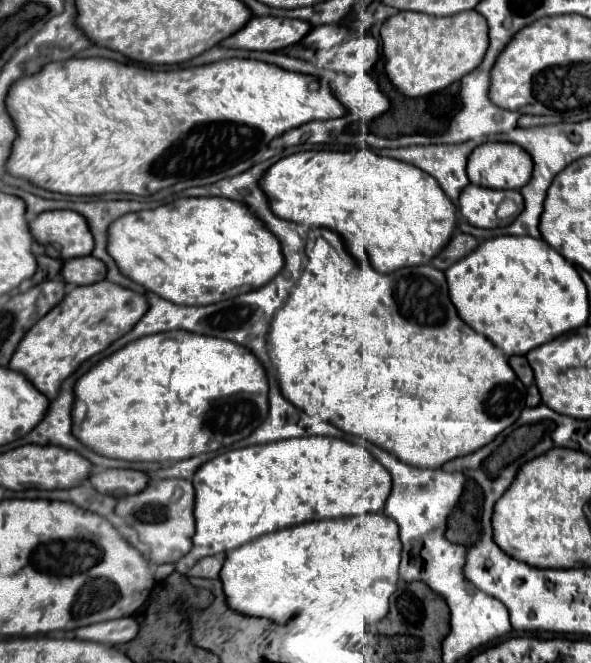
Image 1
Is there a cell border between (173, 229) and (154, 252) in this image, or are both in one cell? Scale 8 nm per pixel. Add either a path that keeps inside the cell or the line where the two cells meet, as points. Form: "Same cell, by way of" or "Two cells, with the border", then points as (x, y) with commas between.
Same cell, by way of (152, 233)

